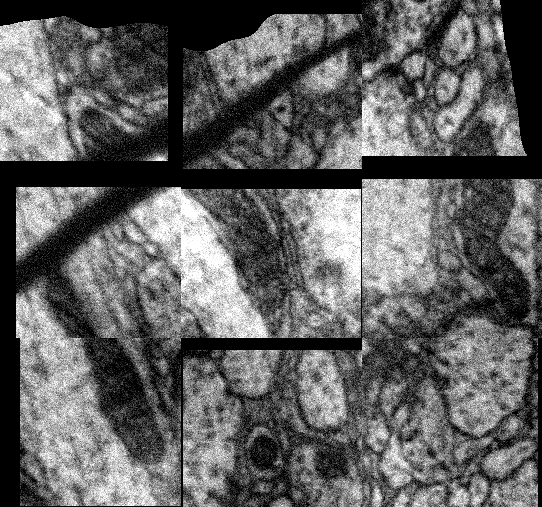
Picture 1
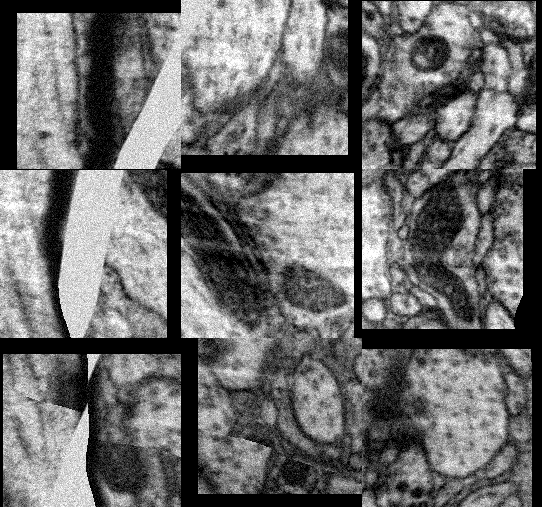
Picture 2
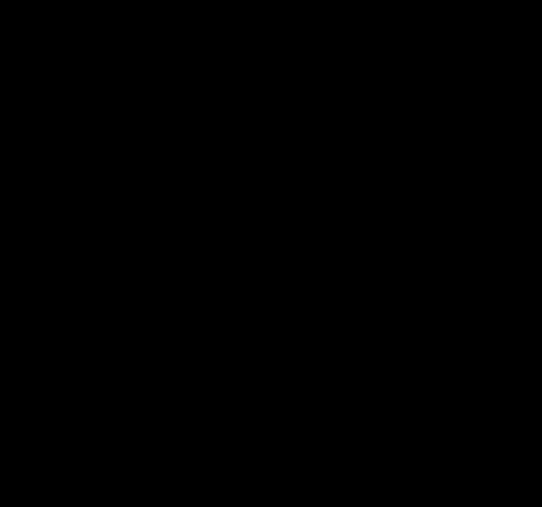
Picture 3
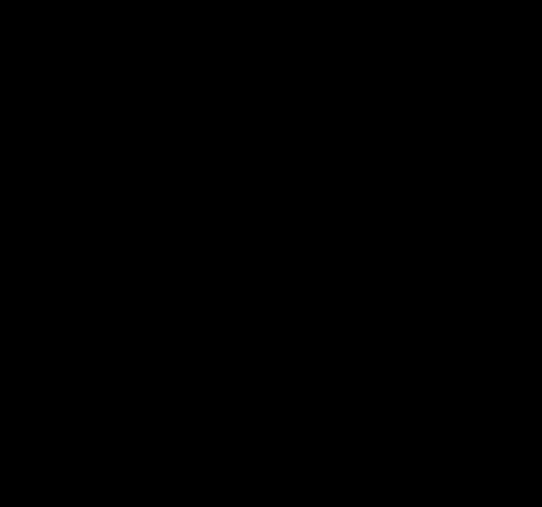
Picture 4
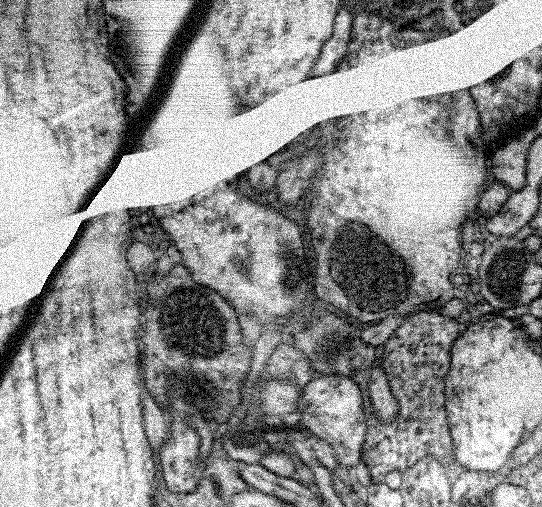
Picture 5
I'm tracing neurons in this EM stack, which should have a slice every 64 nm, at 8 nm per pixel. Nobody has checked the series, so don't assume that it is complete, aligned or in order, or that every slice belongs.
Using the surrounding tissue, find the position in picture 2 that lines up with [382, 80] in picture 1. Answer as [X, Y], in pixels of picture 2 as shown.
[369, 138]

